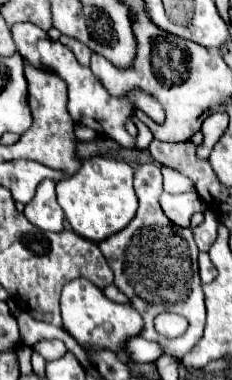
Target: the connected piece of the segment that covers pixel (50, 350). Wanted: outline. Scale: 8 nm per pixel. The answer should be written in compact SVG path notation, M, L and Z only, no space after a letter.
M39 340L33 346L33 350L39 352L47 362L53 360L53 358L61 358L67 352L67 348L65 348L65 344L61 340Z

